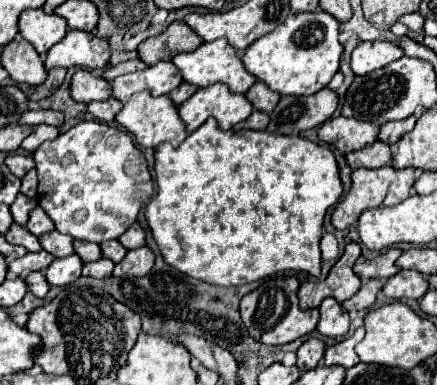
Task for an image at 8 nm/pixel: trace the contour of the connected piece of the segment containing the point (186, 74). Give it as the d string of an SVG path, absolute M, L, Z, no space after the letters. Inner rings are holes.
M216 39L216 41L212 41L212 43L202 43L202 45L200 45L196 51L192 51L192 53L178 53L178 55L172 59L172 63L180 69L182 79L184 79L186 83L196 85L196 87L200 87L200 89L210 87L210 85L214 85L214 83L224 83L224 85L228 85L228 89L230 89L232 93L246 93L246 91L254 85L254 81L256 81L256 79L244 69L244 65L242 65L242 61L240 61L236 49L232 49L232 47L228 45L228 41L224 41L224 39Z

